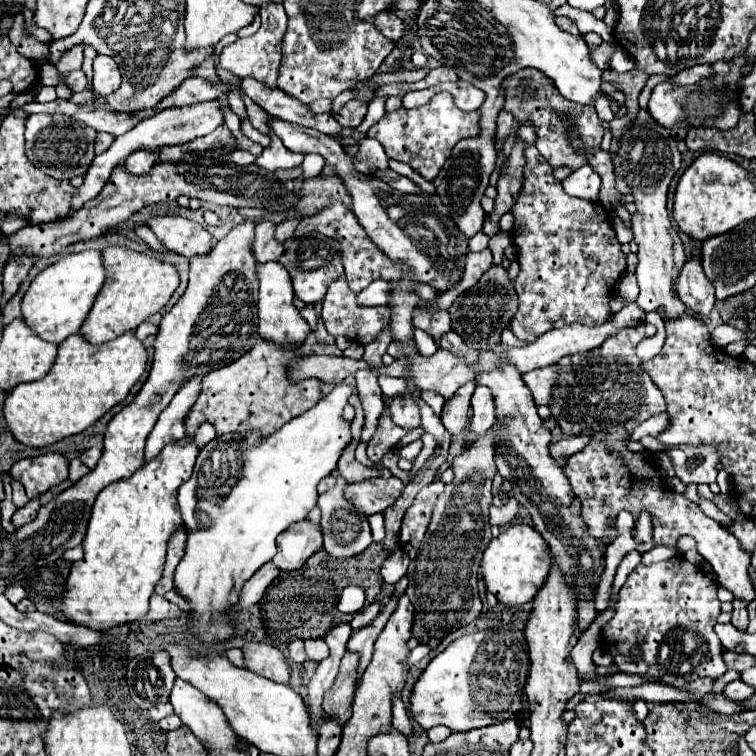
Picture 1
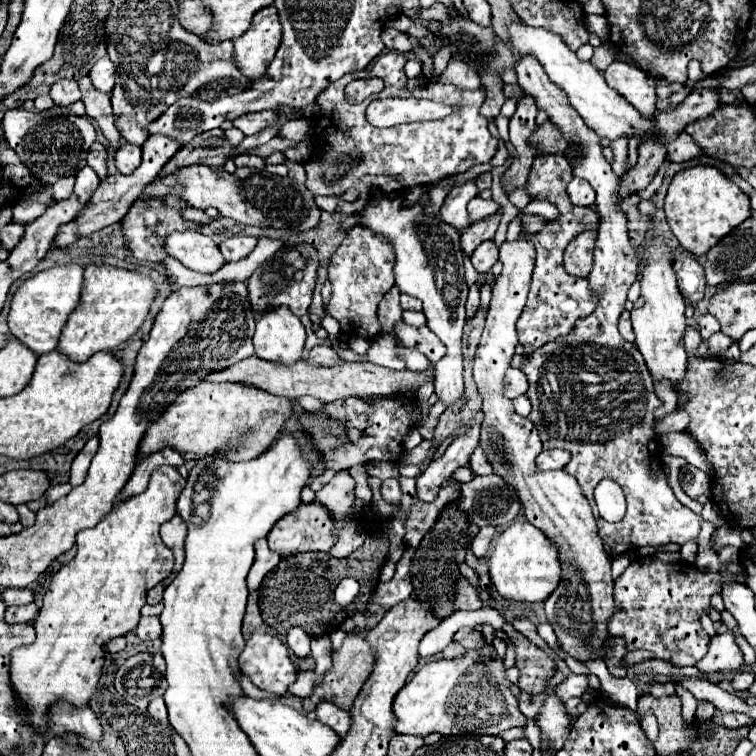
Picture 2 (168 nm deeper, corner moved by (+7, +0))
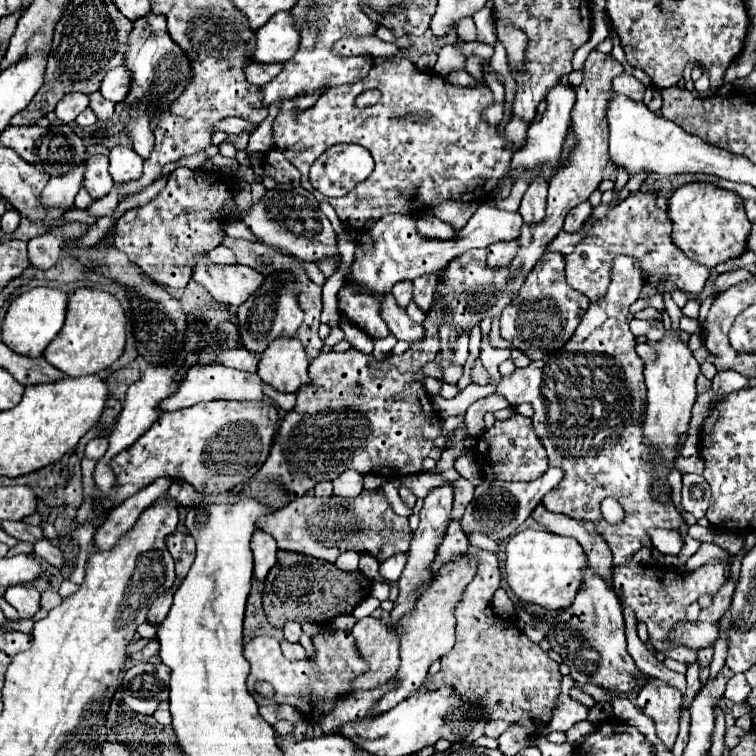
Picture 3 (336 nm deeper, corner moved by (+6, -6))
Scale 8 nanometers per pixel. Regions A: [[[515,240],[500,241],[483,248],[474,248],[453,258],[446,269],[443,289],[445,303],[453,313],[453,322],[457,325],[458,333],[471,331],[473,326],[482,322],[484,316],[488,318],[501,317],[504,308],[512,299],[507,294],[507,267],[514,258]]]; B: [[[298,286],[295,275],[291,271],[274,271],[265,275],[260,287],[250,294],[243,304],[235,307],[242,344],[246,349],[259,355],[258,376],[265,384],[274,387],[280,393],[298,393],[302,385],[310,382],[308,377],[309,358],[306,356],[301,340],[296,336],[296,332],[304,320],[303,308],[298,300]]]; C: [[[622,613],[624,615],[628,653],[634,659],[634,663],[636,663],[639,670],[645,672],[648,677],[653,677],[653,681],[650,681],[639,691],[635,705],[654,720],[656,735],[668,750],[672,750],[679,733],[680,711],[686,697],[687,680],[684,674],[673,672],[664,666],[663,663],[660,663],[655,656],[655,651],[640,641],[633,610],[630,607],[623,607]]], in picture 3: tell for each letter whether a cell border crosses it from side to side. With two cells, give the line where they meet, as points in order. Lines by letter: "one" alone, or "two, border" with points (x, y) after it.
A: two, border (485, 249), (486, 263), (490, 267), (506, 267)
B: two, border (295, 335), (273, 338), (258, 354)
C: two, border (653, 679), (660, 679), (672, 685), (680, 693), (683, 700)

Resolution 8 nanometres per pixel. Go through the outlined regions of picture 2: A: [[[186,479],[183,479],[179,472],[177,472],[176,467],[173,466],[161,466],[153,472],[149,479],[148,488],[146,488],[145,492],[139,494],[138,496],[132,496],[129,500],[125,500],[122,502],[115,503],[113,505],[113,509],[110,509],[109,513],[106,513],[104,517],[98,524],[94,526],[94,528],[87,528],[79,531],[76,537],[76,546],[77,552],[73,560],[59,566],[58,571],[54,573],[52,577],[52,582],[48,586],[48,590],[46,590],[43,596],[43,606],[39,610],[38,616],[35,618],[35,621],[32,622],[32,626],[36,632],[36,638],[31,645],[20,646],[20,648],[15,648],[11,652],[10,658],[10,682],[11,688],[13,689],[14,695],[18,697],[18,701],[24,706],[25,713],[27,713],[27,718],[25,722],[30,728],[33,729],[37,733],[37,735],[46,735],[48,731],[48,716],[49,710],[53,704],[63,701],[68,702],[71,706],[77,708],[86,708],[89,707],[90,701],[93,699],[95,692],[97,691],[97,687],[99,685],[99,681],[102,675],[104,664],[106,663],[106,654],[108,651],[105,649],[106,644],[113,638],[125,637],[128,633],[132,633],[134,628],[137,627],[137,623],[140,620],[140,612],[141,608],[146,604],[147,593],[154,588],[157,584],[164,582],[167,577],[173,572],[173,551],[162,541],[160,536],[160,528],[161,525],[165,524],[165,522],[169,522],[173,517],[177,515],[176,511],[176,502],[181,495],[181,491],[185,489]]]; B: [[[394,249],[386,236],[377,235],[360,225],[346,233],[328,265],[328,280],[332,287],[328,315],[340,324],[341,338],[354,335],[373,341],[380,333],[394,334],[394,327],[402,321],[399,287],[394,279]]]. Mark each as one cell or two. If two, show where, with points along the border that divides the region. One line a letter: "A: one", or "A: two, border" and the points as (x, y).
A: one
B: two, border (394, 285), (382, 296), (378, 303), (377, 319), (380, 323), (381, 332)

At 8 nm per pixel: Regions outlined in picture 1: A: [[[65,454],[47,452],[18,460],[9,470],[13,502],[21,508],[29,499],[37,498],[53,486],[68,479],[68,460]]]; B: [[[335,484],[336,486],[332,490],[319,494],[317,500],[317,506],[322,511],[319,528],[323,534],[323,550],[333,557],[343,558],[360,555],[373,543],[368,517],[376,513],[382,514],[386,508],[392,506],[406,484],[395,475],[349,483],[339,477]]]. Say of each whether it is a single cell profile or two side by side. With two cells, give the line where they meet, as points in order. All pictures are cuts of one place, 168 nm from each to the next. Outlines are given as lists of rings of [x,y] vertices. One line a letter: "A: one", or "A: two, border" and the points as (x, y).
A: two, border (10, 475), (21, 484), (29, 498)
B: two, border (347, 483), (342, 488), (343, 497), (349, 500), (367, 517)

